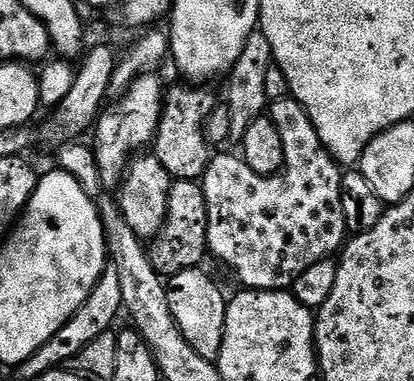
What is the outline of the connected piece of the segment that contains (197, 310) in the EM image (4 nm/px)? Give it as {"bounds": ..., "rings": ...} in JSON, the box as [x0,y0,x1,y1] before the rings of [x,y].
{"bounds":[166,267,228,362],"rings":[[[202,267],[181,270],[181,274],[170,277],[166,281],[169,311],[173,313],[173,322],[177,322],[177,330],[201,354],[201,358],[212,362],[218,361],[221,342],[225,338],[225,318],[227,317],[228,297],[223,297],[219,284],[203,272]]]}

